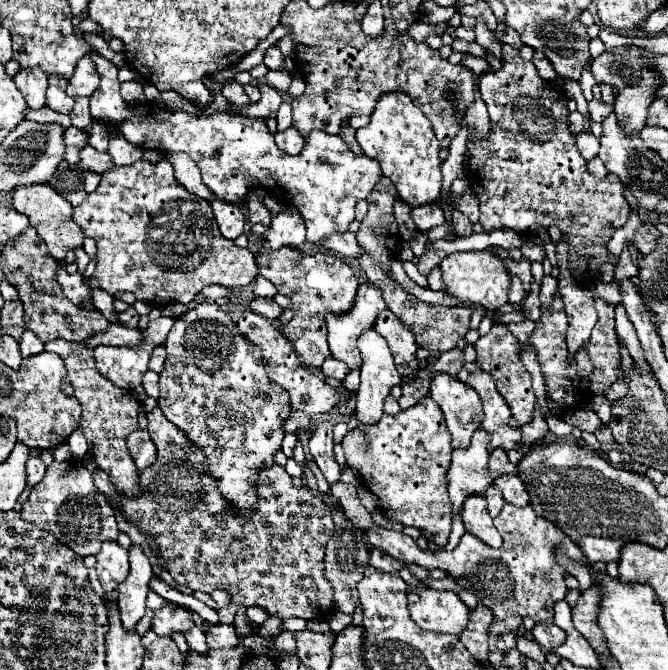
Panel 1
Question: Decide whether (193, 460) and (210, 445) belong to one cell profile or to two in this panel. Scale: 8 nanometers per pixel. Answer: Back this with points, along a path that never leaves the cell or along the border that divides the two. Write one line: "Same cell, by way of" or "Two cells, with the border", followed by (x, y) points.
Two cells, with the border (183, 433), (184, 436), (187, 436), (187, 439), (197, 449), (200, 449), (200, 452), (203, 452), (204, 472), (207, 472), (207, 475), (214, 479)

